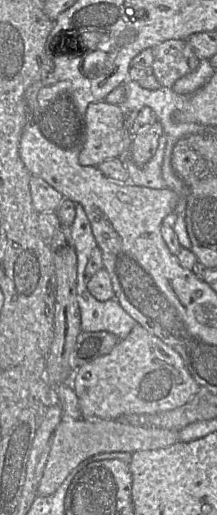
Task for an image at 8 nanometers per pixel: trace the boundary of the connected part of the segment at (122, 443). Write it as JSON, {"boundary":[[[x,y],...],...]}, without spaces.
{"boundary":[[[63,415],[51,437],[48,459],[38,485],[38,495],[53,494],[76,467],[93,455],[107,452],[132,454],[135,451],[161,449],[173,445],[178,440],[178,431],[170,429],[133,426],[115,420],[74,420]]]}

